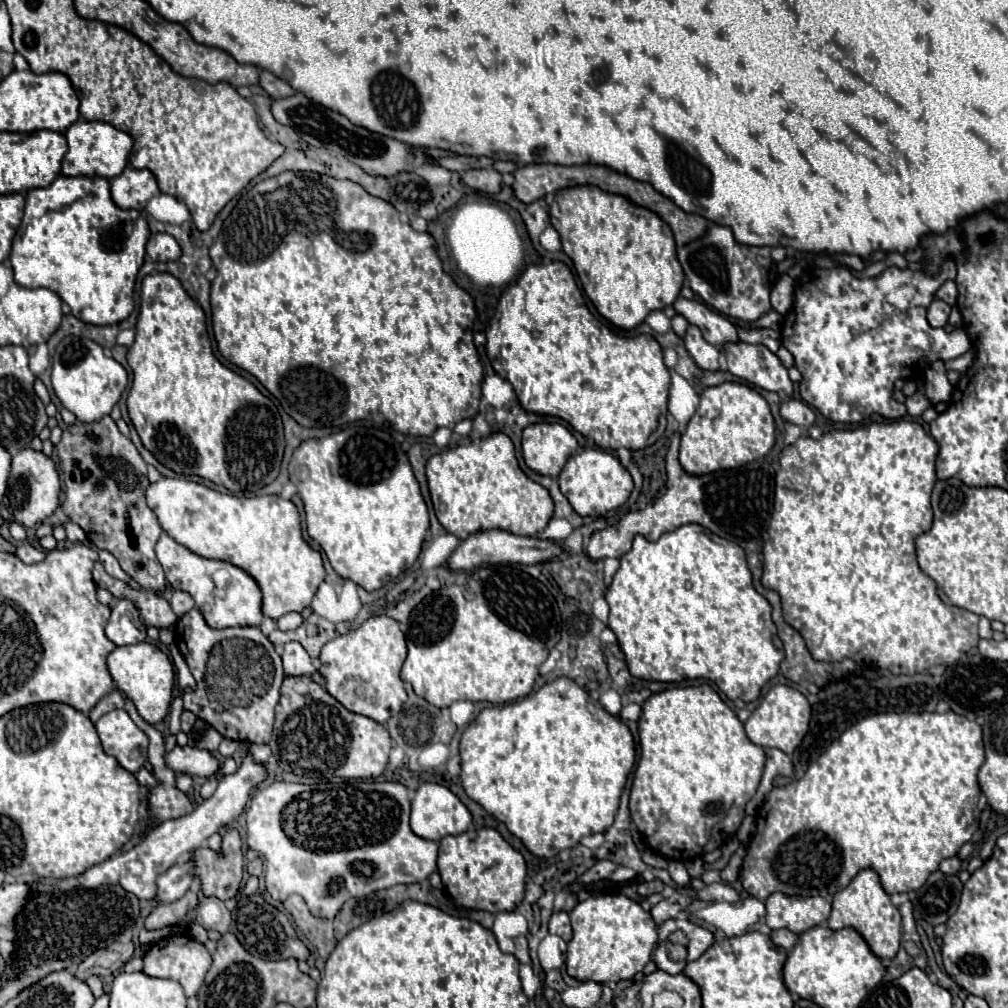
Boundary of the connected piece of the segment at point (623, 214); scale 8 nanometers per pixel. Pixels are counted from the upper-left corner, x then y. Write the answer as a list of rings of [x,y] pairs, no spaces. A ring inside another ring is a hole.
[[[572,186],[556,192],[550,206],[550,222],[562,238],[562,250],[574,262],[586,296],[614,326],[632,330],[644,322],[650,312],[670,306],[680,296],[684,272],[676,258],[674,236],[670,226],[656,212],[636,206],[620,194],[608,194],[598,186]]]

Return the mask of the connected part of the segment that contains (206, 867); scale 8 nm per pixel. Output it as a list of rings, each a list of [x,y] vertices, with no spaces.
[[[228,828],[224,838],[222,838],[222,852],[224,856],[218,856],[216,852],[212,852],[210,848],[198,848],[194,852],[194,860],[196,860],[196,876],[202,882],[202,890],[206,896],[218,896],[222,900],[226,898],[234,898],[242,886],[242,844],[240,844],[240,836],[236,830]]]

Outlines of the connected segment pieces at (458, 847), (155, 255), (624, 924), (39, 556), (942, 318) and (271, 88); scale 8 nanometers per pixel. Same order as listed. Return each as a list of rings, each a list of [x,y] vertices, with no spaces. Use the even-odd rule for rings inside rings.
[[[494,828],[468,830],[458,836],[446,836],[440,840],[438,852],[438,872],[448,894],[462,908],[504,912],[516,910],[524,898],[524,878],[526,862],[520,852],[516,852]]]
[[[154,234],[154,236],[150,236],[150,240],[146,244],[146,252],[152,260],[168,262],[168,260],[178,260],[180,254],[182,254],[182,248],[180,248],[180,244],[176,242],[174,236]]]
[[[624,894],[592,896],[576,904],[576,908],[570,912],[570,922],[574,936],[568,942],[566,966],[568,974],[582,982],[594,980],[606,984],[632,978],[650,962],[658,940],[658,926],[650,912],[644,912],[636,900]]]
[[[24,542],[24,544],[18,544],[18,550],[16,550],[16,556],[26,562],[26,564],[36,564],[36,562],[42,562],[46,558],[46,552]]]
[[[934,298],[932,304],[930,304],[930,308],[928,308],[928,322],[930,322],[934,328],[946,326],[948,314],[950,314],[950,306],[948,306],[944,300]]]
[[[262,70],[260,74],[260,86],[272,96],[272,98],[288,98],[292,94],[296,94],[296,90],[288,84],[288,82],[280,82],[278,76],[274,76],[272,72],[268,70]]]

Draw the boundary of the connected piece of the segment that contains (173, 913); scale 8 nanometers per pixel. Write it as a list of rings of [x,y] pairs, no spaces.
[[[190,890],[186,892],[180,900],[172,902],[172,904],[158,904],[146,918],[144,926],[146,930],[160,930],[164,926],[174,926],[176,922],[184,920],[186,914],[198,906],[198,898],[196,894]]]

